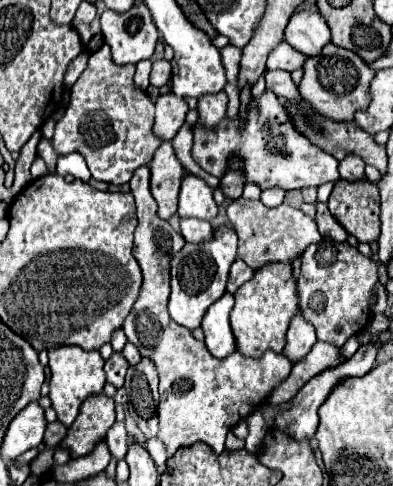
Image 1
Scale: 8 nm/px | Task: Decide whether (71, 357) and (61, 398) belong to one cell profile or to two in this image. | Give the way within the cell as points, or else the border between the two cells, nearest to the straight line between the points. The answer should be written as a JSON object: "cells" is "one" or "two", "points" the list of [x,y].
{"cells":"one","points":[[58,397]]}

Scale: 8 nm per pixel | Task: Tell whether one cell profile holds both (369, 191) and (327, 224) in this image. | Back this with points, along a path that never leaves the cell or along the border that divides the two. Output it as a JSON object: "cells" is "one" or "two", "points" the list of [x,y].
{"cells":"two","points":[[327,203],[330,212],[336,217],[336,220],[338,220],[338,222],[346,229],[346,232],[348,232],[349,235]]}

